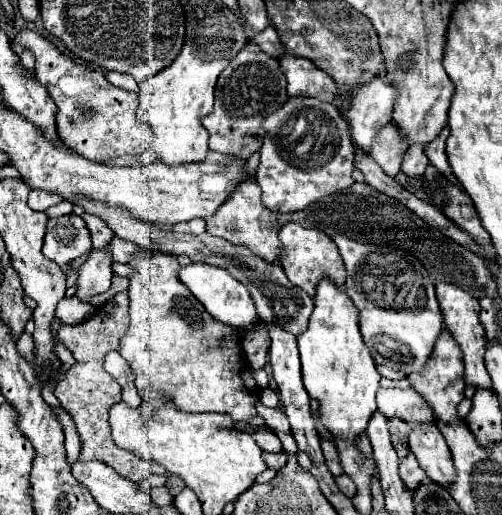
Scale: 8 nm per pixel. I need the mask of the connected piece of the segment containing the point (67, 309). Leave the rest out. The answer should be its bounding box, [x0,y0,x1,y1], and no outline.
[55,296,95,324]

